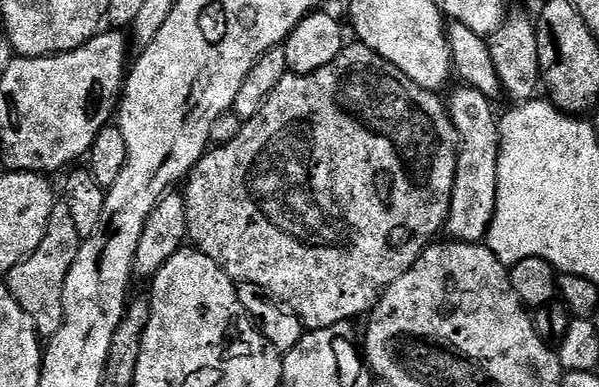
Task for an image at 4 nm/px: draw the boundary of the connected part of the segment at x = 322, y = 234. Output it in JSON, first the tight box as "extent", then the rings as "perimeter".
{"extent":[184,43,460,330],"perimeter":[[[361,43],[353,44],[342,48],[340,55],[336,55],[328,67],[320,67],[320,71],[312,71],[308,75],[286,73],[262,110],[252,120],[245,122],[242,130],[227,145],[206,152],[184,182],[189,244],[208,255],[208,259],[212,259],[212,263],[220,266],[238,285],[255,285],[265,289],[273,300],[296,314],[307,330],[332,327],[342,321],[353,322],[354,317],[373,310],[384,290],[396,283],[396,279],[400,279],[400,275],[404,275],[404,271],[416,263],[427,245],[439,236],[438,232],[443,232],[458,170],[460,142],[447,102],[443,98],[441,101],[437,92],[421,89],[400,68],[393,66],[376,51]]]}

